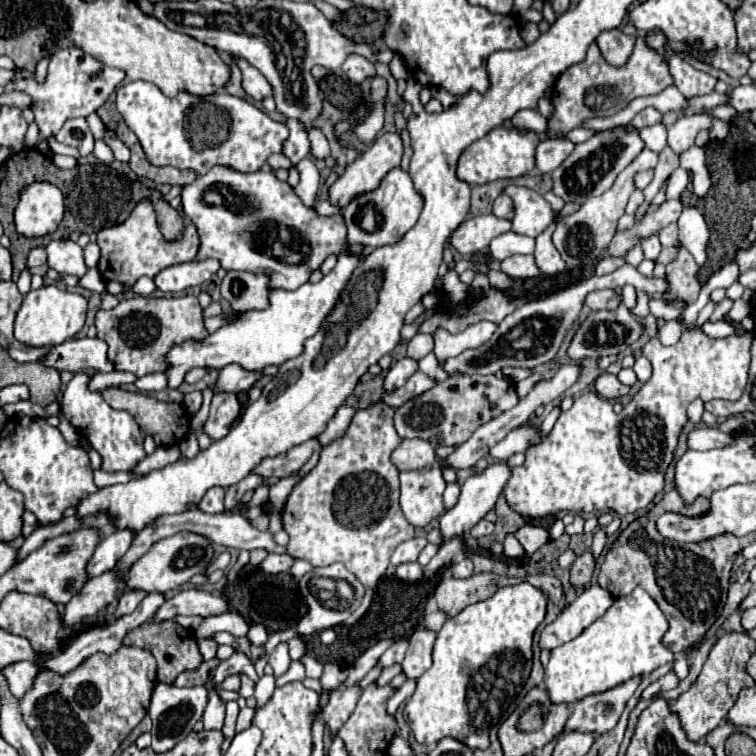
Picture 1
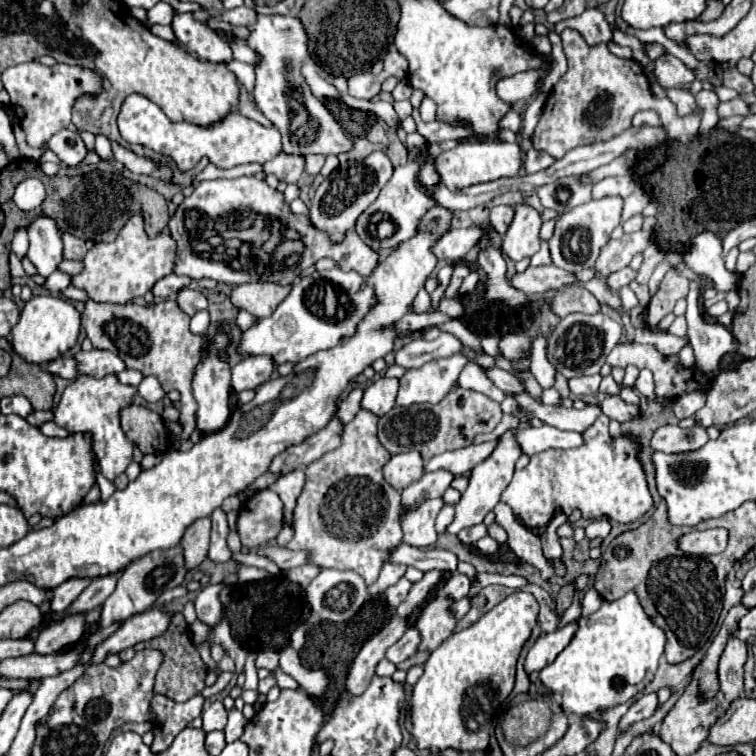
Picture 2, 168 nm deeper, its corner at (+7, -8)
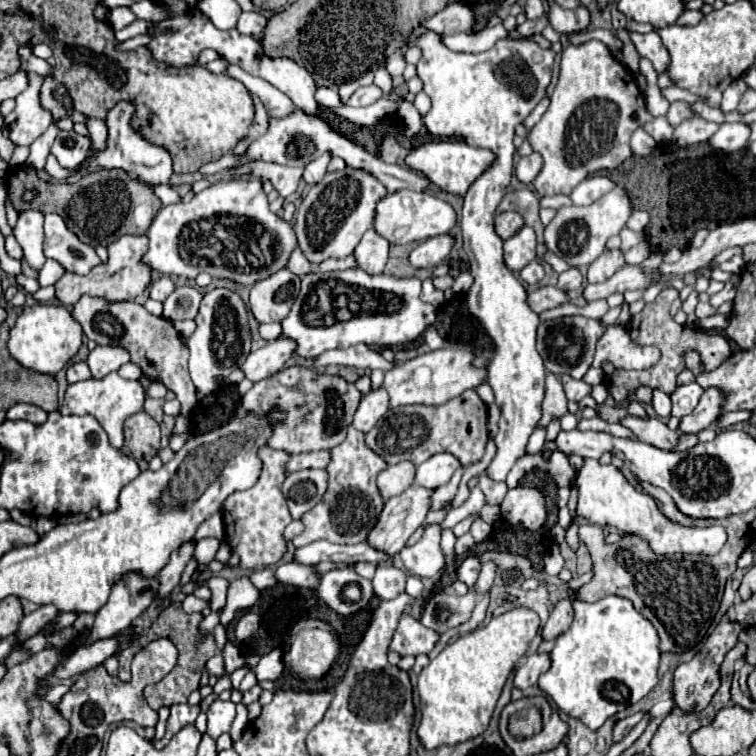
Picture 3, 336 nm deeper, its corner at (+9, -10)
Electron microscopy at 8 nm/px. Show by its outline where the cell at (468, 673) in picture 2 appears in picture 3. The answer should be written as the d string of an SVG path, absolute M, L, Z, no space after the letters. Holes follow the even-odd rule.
M518 607L494 617L488 625L448 643L436 659L418 675L418 693L422 701L422 721L418 737L426 749L456 745L482 735L490 723L502 687L516 663L536 637L540 619L532 609Z

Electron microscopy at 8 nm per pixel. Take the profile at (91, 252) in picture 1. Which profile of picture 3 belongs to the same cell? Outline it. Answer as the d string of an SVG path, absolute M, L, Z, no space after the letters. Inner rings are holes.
M46 259L44 267L42 267L40 275L38 275L38 283L40 283L40 287L54 285L62 275L64 275L64 267L54 259Z

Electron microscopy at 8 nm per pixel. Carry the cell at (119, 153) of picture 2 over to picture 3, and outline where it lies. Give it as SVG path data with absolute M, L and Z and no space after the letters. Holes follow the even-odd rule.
M88 117L86 119L86 127L88 127L88 133L92 137L94 147L104 149L106 147L106 125L104 125L104 121L102 119L94 119L94 117Z

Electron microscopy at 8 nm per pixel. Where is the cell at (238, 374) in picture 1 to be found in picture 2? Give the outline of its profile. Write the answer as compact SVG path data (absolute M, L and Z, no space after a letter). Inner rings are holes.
M246 357L232 367L232 389L236 393L244 389L256 389L270 379L274 361L270 357Z

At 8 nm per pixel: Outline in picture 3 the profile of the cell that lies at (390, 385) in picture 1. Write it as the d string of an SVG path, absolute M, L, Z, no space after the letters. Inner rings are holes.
M380 387L380 389L370 391L368 395L362 397L352 425L358 431L368 433L386 411L388 411L388 393L386 393L384 387Z

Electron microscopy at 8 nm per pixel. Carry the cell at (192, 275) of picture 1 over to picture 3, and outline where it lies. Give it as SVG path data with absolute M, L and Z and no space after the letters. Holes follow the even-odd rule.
M162 277L156 283L152 283L150 287L150 297L156 301L166 301L166 297L176 289L176 285L172 283L170 277Z

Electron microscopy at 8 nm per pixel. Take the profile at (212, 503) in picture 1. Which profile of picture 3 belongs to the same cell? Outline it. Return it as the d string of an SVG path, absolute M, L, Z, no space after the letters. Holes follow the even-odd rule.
M188 541L178 551L174 551L174 555L170 555L168 565L158 573L156 599L168 599L170 593L174 591L174 587L180 585L180 575L182 575L186 563L192 559L192 555L194 555L194 543L192 541Z

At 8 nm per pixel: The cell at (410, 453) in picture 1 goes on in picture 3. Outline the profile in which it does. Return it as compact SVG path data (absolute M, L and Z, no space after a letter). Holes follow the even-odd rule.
M402 461L402 463L386 467L376 479L382 499L390 499L406 491L414 483L414 471L416 467L410 461Z

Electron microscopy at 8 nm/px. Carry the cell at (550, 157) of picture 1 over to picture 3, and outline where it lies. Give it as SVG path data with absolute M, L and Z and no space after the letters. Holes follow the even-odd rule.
M530 153L528 157L520 157L516 163L516 177L522 183L532 183L542 169L542 157L538 153Z

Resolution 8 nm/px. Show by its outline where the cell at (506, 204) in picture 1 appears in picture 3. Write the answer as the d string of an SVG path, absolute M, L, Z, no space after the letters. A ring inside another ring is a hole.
M508 211L508 213L500 213L496 215L496 233L502 239L510 239L510 235L516 235L524 225L524 219L520 213Z

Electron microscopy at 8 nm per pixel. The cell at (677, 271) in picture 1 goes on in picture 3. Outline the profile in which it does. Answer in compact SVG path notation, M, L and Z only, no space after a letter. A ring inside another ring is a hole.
M664 289L652 303L646 303L646 307L638 315L632 317L632 321L628 325L630 339L634 339L634 343L638 343L638 345L654 345L654 347L658 347L660 349L660 359L658 359L658 363L654 367L648 367L648 369L642 369L642 371L614 369L614 373L608 375L608 383L604 383L614 401L618 401L618 403L628 401L628 397L640 385L646 385L646 387L652 387L652 389L658 387L660 391L666 391L666 395L672 395L674 389L676 389L678 373L686 369L686 361L684 361L686 351L696 351L700 355L704 371L712 371L712 369L720 367L730 357L730 343L728 343L726 335L708 333L708 331L702 331L702 329L684 331L684 325L678 325L670 317L670 305L672 305L672 301L676 297L678 297L676 289Z

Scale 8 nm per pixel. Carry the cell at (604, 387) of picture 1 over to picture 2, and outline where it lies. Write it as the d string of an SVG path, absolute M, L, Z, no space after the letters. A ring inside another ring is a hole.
M606 395L606 397L600 401L600 409L602 409L604 415L608 415L610 419L616 419L616 421L620 421L620 423L632 419L632 417L638 413L638 407L626 403L626 401L622 401L620 395Z

